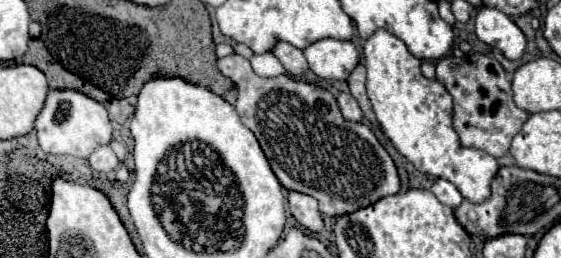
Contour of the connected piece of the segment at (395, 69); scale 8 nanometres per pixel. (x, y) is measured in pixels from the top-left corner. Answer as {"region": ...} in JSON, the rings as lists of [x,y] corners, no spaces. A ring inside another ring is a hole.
{"region":[[[376,31],[364,43],[364,61],[368,69],[368,97],[386,137],[400,155],[418,171],[454,183],[464,199],[472,203],[486,201],[490,197],[490,183],[500,165],[492,155],[480,149],[464,149],[458,143],[458,135],[450,123],[450,93],[442,83],[426,79],[420,73],[420,59],[414,59],[406,45],[388,31]]]}

